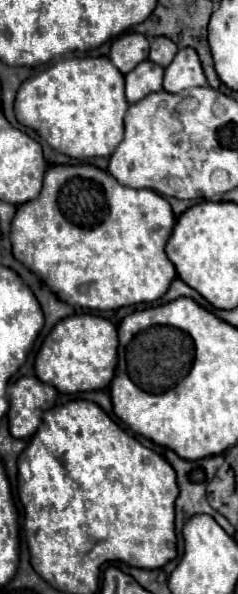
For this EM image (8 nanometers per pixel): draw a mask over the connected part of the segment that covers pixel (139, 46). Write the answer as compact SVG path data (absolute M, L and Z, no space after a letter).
M127 32L127 34L121 34L117 40L113 40L109 60L121 74L127 74L137 64L147 60L147 48L149 48L149 42L143 34Z

